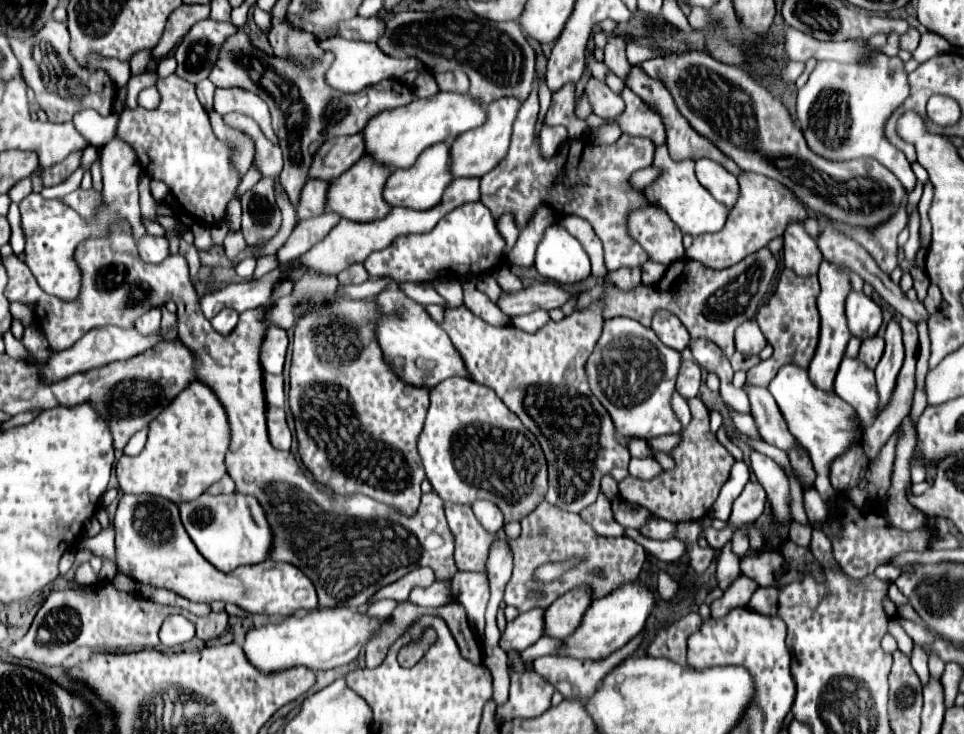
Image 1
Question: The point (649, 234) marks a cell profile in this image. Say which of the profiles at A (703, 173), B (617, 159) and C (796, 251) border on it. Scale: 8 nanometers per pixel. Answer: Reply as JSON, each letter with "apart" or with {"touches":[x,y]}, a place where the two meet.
{"A":"apart","B":{"touches":[631,236]},"C":"apart"}

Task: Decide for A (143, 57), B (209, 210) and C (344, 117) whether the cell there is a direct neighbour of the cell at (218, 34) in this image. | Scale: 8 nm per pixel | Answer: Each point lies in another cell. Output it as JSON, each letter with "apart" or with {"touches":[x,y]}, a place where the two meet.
{"A":"apart","B":{"touches":[184,79]},"C":{"touches":[219,52]}}

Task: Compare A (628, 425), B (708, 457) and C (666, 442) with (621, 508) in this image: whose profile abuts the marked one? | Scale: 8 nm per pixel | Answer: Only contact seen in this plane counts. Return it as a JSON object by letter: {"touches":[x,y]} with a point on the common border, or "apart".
{"A":"apart","B":{"touches":[635,504]},"C":"apart"}

